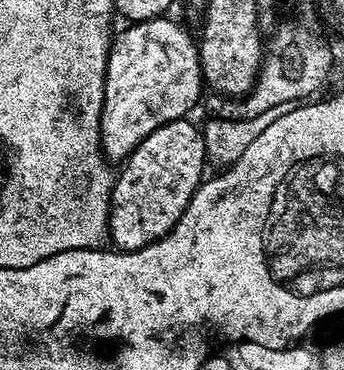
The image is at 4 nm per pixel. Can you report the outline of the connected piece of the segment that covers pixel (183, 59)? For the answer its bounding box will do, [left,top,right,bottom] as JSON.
[100,17,202,161]

